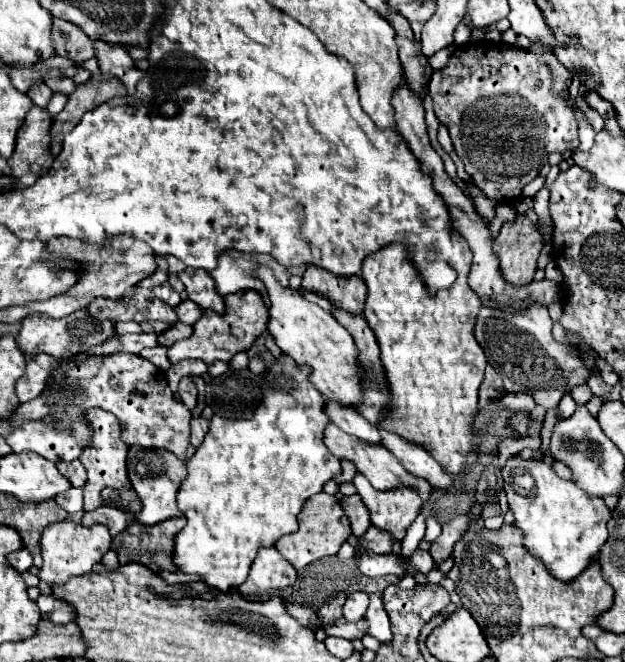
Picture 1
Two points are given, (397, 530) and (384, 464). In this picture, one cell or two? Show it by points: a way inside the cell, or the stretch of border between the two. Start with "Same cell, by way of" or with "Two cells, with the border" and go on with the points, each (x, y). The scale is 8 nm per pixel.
Two cells, with the border (358, 472), (362, 473), (369, 480), (369, 483), (379, 491), (392, 491), (393, 489), (403, 487), (414, 489), (421, 498), (422, 506)

